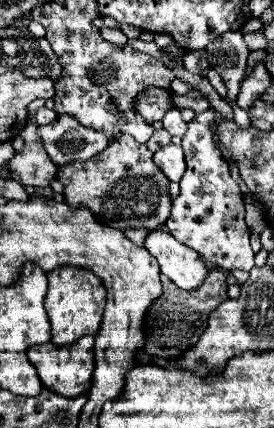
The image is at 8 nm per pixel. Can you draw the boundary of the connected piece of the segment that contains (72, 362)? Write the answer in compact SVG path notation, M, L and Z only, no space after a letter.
M85 335L79 341L75 341L73 345L65 345L65 347L53 347L53 343L31 347L27 351L27 357L29 357L31 365L37 369L39 379L45 389L49 389L61 397L77 397L77 395L85 395L89 391L93 369L95 369L91 335Z

